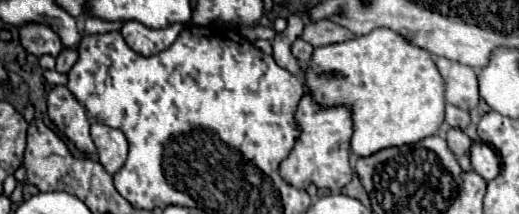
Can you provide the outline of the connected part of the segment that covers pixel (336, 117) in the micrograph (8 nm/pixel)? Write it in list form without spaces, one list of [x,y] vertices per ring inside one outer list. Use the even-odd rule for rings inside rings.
[[[310,89],[304,91],[298,109],[296,109],[296,121],[300,125],[300,139],[296,141],[290,155],[280,165],[282,179],[296,187],[306,189],[308,185],[316,185],[318,189],[330,189],[332,193],[338,193],[344,185],[352,181],[352,169],[350,169],[350,137],[352,137],[352,113],[348,107],[322,107],[314,101],[314,95]]]

